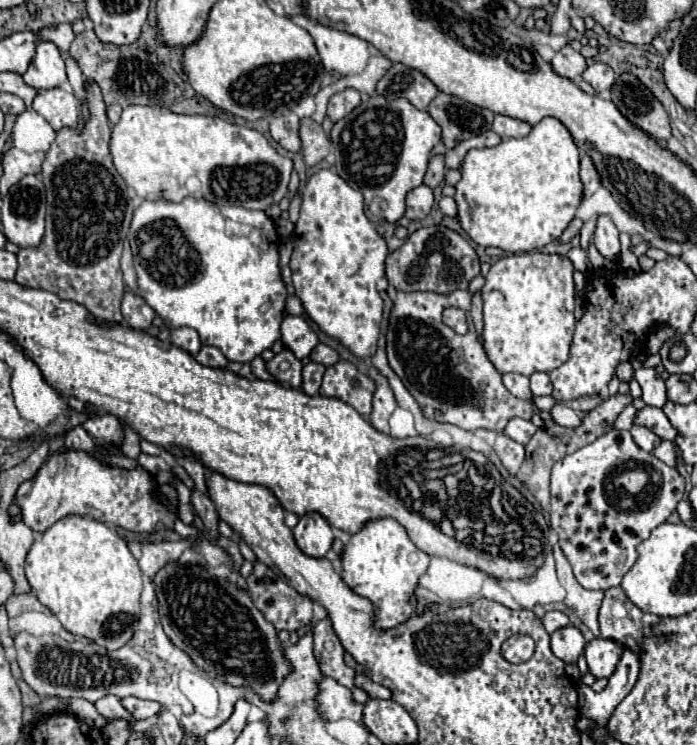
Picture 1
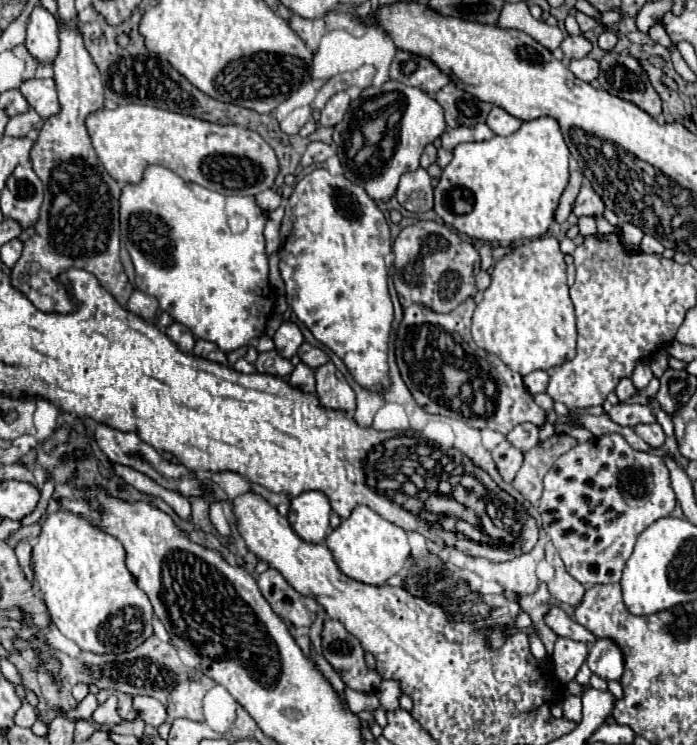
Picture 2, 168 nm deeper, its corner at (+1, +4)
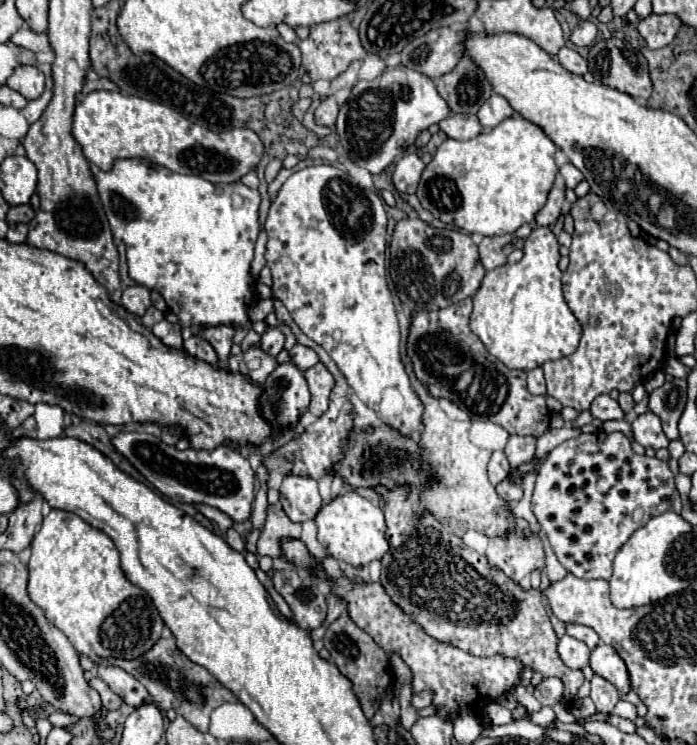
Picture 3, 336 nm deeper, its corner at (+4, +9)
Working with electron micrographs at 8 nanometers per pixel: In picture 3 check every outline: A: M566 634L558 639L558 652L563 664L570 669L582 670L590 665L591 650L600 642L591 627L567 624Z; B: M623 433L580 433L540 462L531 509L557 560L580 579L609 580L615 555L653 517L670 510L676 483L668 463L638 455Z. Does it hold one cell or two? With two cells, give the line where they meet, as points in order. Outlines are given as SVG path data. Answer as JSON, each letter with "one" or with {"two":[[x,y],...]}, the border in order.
{"A":{"two":[[565,634],[578,638],[590,650]]},"B":"one"}

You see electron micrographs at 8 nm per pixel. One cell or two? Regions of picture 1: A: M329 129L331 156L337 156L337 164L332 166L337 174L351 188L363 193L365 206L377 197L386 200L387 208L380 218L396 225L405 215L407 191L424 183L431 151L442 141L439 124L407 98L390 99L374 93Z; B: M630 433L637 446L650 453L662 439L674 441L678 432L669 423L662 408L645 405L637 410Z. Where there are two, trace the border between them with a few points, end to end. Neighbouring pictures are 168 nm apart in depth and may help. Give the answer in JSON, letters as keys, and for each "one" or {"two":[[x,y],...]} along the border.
{"A":"one","B":{"two":[[634,425],[644,425],[662,438]]}}

